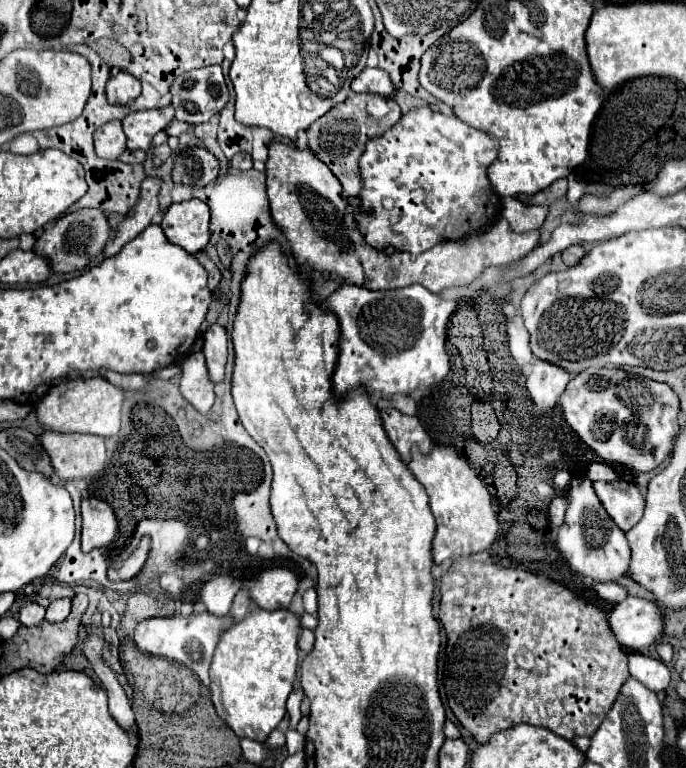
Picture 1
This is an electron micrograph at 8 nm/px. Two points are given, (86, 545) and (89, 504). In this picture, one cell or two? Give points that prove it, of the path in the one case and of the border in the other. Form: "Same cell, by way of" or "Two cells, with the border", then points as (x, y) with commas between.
Same cell, by way of (93, 525)

